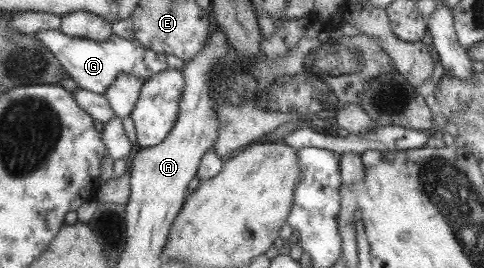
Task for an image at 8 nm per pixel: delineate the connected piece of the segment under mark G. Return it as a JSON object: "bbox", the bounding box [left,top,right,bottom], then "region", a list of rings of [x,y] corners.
{"bbox":[33,29,168,95],"region":[[[58,29],[39,30],[33,36],[41,44],[41,47],[48,49],[49,53],[56,57],[65,73],[79,88],[101,95],[119,74],[126,73],[144,82],[148,77],[168,69],[167,64],[165,64],[165,54],[144,48],[135,39],[117,37],[112,32],[102,42],[79,37],[67,37]]]}

